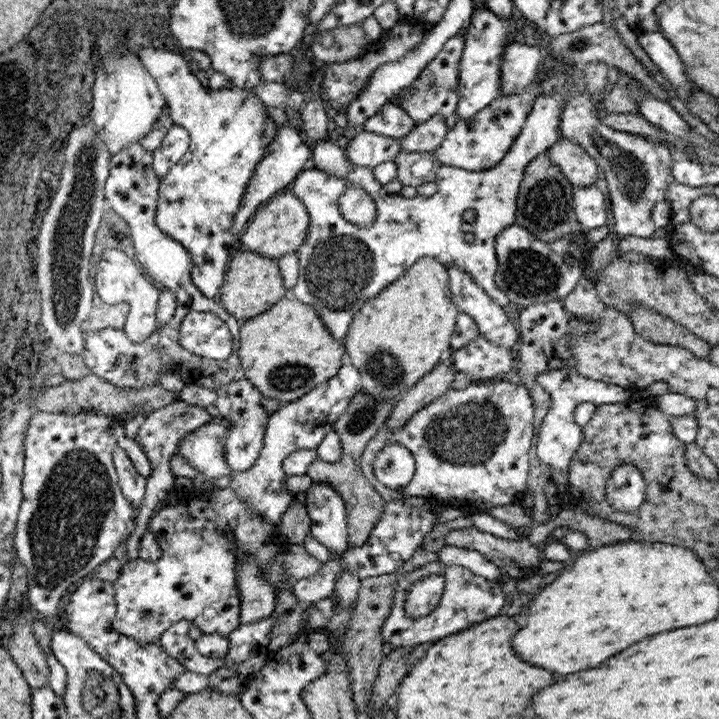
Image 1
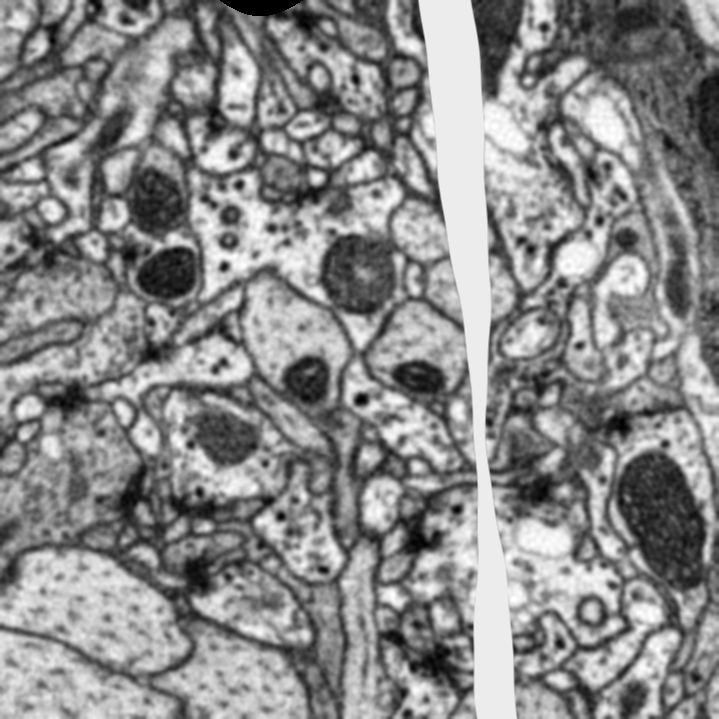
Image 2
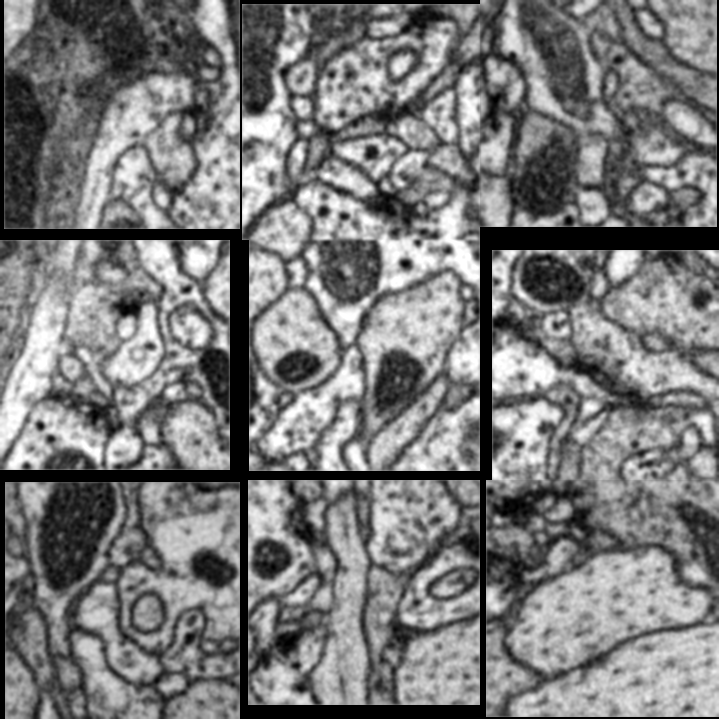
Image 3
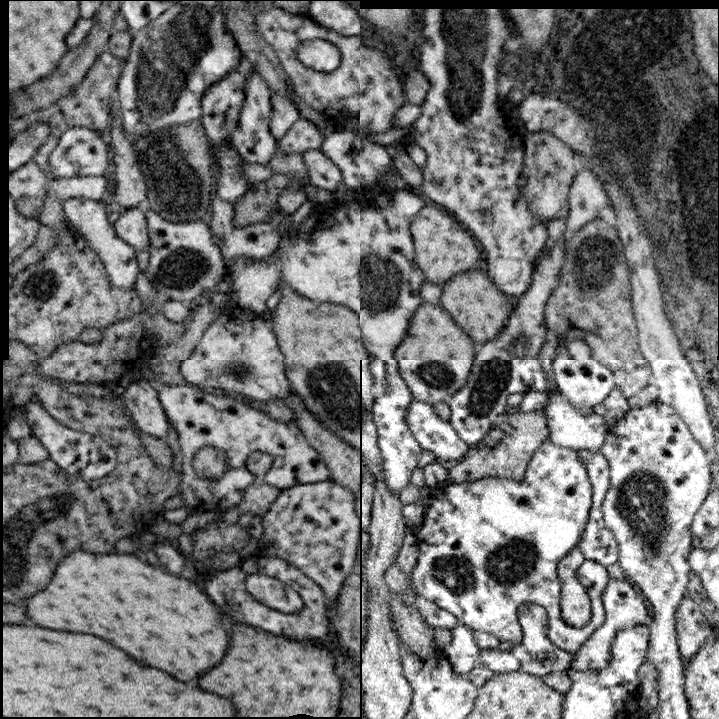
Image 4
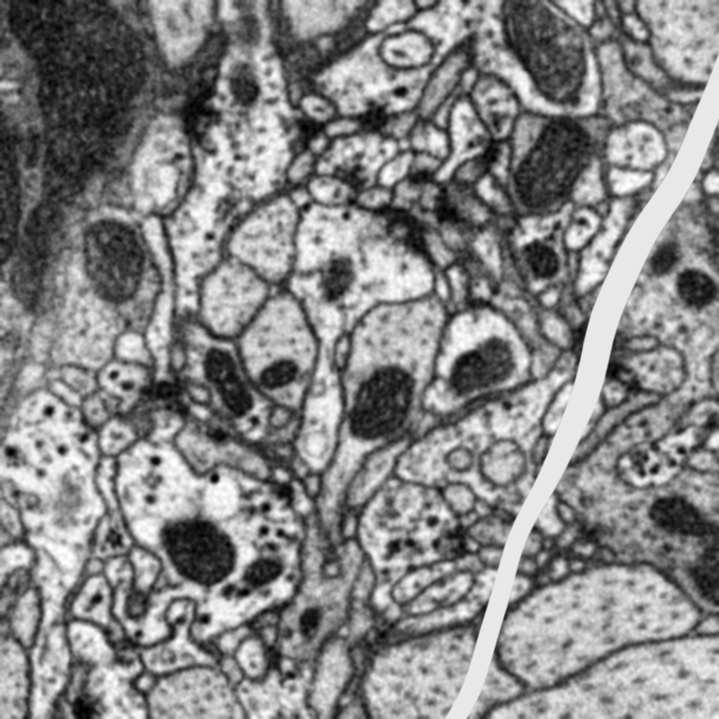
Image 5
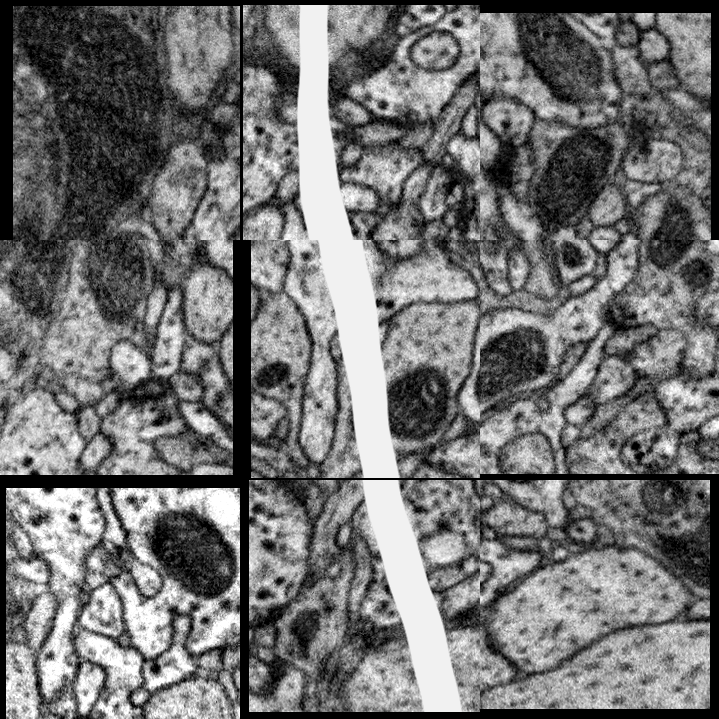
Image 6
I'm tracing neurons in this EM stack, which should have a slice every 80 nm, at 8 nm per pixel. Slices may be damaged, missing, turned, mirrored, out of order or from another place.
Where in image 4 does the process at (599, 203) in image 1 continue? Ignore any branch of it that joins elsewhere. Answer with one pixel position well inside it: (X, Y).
(131, 225)

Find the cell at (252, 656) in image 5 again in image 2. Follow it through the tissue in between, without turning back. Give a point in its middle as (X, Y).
(445, 619)

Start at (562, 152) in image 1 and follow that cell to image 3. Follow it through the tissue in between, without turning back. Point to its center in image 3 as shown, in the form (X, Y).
(591, 149)

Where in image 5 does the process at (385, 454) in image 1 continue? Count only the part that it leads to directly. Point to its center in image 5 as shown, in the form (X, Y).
(402, 526)

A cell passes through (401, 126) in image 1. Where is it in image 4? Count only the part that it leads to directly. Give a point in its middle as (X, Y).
(306, 135)

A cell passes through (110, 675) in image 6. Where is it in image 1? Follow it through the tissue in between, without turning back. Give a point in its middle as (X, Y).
(101, 714)

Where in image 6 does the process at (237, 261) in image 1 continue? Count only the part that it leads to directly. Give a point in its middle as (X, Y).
(210, 301)

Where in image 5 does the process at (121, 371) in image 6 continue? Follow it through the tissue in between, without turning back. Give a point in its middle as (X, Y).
(129, 348)

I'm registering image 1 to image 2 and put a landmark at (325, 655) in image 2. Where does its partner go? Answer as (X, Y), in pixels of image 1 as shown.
(374, 653)

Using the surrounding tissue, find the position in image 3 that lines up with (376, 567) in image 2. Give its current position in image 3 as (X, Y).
(334, 552)

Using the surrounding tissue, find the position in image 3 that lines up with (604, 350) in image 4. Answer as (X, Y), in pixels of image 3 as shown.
(103, 332)

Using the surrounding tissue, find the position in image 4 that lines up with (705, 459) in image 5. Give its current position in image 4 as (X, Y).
(30, 451)

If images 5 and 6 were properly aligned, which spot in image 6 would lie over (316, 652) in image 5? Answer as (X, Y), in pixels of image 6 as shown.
(311, 652)

